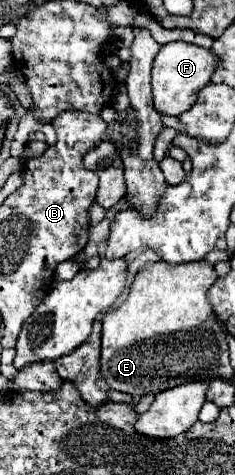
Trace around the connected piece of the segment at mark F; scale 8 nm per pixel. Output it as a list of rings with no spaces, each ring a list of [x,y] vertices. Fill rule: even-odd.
[[[185,42],[163,44],[153,60],[153,70],[151,70],[155,110],[167,116],[181,116],[183,112],[187,112],[195,104],[197,92],[209,84],[215,68],[217,68],[217,56],[207,48]]]

